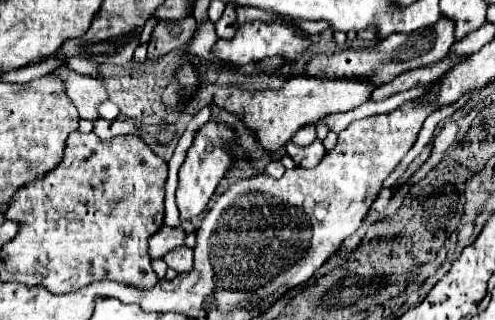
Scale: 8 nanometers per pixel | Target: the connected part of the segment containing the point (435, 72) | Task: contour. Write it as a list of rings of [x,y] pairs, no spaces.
[[[453,59],[453,63],[433,63],[433,65],[427,65],[427,67],[421,67],[421,69],[413,69],[413,71],[405,71],[401,73],[397,79],[393,79],[391,83],[379,87],[377,91],[373,91],[373,99],[371,101],[381,101],[385,97],[391,97],[399,91],[407,91],[411,87],[417,87],[417,85],[423,85],[423,83],[429,83],[429,81],[435,81],[439,79],[441,75],[445,75],[445,71],[449,71],[453,65],[461,63],[463,59]]]

